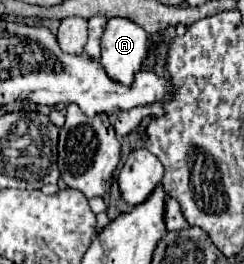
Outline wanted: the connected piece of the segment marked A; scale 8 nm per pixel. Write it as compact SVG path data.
M109 19L101 39L101 67L121 85L131 85L147 57L149 37L129 19Z

